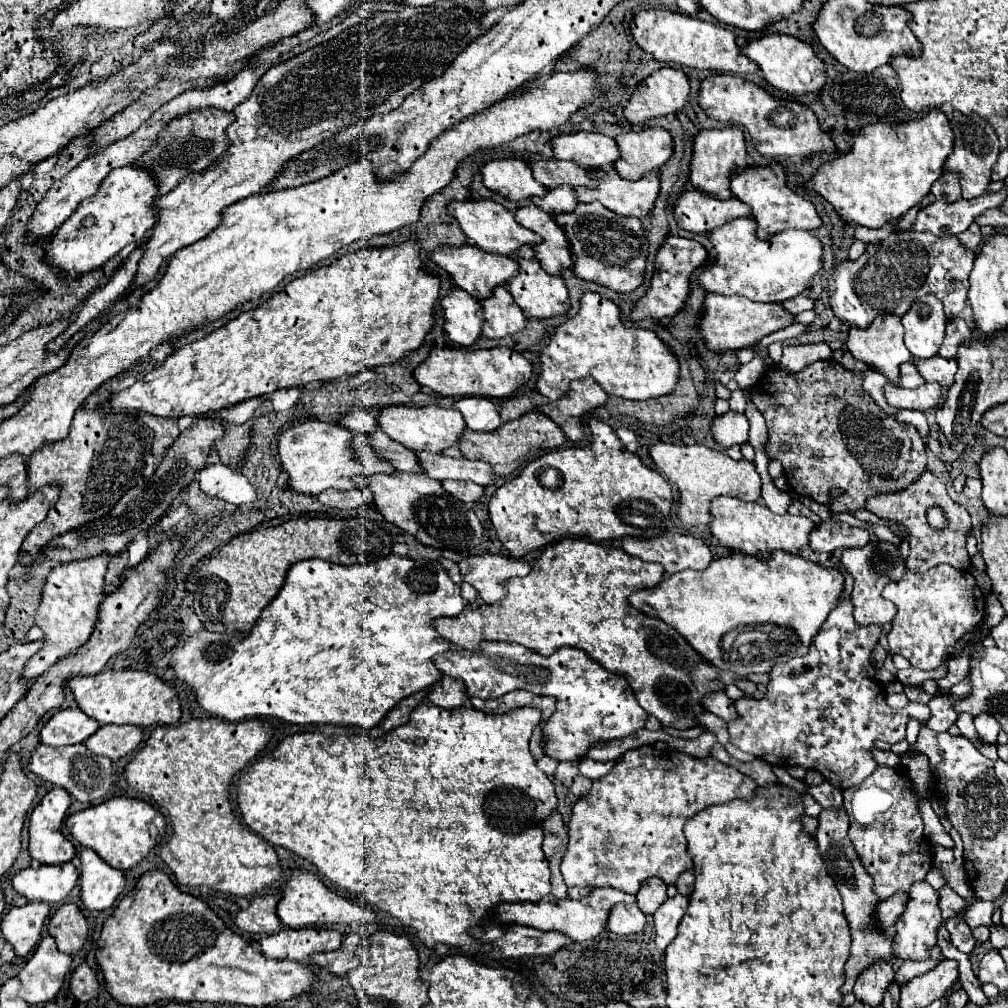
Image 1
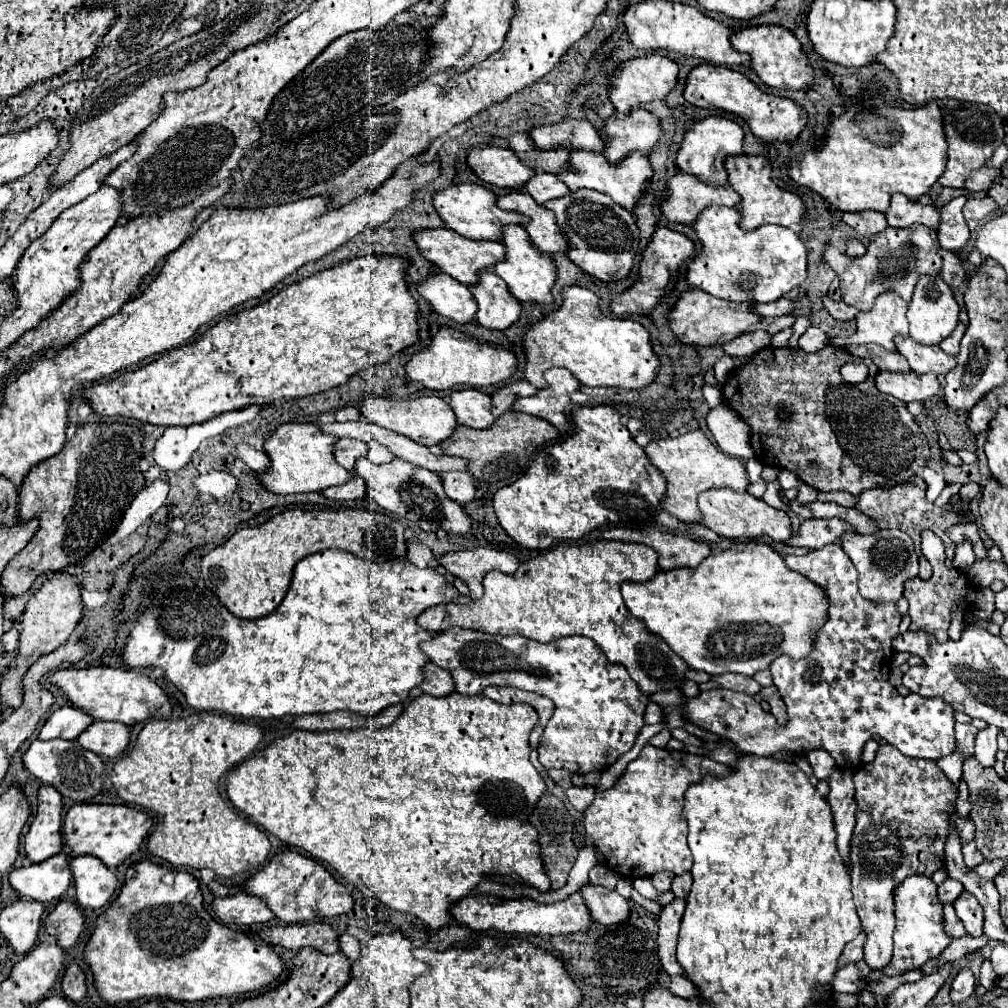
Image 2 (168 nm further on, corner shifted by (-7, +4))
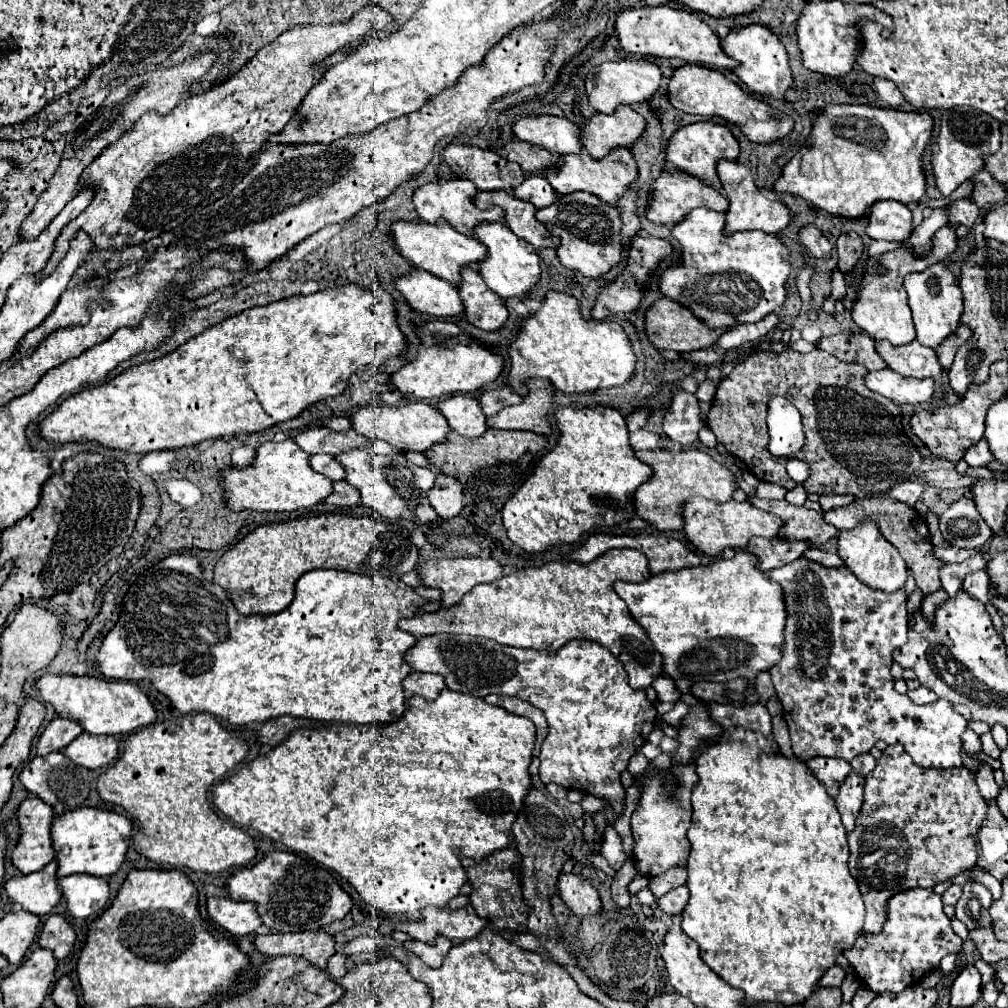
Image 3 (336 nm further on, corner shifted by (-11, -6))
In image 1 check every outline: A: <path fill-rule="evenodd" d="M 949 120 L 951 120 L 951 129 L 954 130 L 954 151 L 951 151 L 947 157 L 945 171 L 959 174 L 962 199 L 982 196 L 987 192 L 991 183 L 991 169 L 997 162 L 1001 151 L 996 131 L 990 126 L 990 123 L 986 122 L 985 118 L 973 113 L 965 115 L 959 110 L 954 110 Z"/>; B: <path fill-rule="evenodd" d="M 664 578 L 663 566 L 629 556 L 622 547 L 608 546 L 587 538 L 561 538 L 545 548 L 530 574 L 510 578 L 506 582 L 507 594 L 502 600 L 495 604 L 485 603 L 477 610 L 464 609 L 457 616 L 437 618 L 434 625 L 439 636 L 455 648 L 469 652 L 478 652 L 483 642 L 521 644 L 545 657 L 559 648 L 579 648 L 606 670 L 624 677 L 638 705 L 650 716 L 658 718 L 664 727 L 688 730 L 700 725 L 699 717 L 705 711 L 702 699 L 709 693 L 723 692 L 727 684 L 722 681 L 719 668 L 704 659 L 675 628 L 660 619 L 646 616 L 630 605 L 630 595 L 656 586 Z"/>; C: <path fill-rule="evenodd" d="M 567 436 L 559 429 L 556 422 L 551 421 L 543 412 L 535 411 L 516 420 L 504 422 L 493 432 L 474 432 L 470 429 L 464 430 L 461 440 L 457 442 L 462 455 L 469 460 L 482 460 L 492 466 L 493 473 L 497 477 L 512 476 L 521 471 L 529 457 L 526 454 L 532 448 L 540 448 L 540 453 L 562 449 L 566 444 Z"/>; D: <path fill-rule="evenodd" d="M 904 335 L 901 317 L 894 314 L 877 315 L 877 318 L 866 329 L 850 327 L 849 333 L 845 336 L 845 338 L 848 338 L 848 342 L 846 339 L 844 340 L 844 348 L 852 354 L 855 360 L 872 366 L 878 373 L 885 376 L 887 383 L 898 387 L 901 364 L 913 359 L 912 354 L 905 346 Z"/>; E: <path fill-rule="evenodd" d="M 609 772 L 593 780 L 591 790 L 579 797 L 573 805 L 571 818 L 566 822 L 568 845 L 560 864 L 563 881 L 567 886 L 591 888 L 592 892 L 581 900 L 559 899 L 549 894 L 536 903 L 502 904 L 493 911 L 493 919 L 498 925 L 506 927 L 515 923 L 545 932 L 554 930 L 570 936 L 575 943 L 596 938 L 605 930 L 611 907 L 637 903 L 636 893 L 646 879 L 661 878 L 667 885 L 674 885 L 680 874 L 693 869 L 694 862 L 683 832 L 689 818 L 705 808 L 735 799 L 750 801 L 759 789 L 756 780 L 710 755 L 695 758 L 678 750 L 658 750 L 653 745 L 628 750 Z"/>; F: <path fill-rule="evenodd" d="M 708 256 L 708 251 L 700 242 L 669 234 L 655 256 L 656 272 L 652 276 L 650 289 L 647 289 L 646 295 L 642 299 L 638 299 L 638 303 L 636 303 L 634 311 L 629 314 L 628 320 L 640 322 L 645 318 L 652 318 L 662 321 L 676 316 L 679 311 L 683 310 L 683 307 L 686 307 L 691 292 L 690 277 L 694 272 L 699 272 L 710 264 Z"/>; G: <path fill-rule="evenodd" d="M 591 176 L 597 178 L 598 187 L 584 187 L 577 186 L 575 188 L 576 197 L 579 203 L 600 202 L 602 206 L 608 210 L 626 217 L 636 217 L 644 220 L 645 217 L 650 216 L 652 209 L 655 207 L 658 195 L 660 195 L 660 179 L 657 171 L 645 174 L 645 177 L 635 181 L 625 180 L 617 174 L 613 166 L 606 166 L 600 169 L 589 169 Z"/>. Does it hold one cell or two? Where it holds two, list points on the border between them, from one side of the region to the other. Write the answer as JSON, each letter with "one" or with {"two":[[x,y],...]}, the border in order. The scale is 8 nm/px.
{"A":"one","B":"one","C":"one","D":"one","E":{"two":[[592,889],[597,886],[609,886],[635,895]]},"F":"one","G":"one"}

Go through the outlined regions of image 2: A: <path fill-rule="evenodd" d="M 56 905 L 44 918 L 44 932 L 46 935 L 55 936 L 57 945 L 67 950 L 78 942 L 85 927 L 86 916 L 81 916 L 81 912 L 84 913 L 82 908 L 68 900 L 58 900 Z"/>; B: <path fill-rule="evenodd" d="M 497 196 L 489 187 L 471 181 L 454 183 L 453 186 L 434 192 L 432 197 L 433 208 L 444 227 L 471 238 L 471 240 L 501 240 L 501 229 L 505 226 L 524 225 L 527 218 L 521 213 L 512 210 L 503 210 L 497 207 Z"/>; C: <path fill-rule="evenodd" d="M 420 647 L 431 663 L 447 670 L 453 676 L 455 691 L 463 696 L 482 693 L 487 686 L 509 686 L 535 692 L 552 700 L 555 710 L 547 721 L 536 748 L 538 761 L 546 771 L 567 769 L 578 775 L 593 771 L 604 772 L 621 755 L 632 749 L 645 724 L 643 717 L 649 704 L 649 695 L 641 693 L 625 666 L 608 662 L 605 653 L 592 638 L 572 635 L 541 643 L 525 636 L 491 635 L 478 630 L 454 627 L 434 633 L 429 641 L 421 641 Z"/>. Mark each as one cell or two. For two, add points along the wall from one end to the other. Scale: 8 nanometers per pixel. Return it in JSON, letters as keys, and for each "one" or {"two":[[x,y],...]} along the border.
{"A":"one","B":"one","C":"one"}

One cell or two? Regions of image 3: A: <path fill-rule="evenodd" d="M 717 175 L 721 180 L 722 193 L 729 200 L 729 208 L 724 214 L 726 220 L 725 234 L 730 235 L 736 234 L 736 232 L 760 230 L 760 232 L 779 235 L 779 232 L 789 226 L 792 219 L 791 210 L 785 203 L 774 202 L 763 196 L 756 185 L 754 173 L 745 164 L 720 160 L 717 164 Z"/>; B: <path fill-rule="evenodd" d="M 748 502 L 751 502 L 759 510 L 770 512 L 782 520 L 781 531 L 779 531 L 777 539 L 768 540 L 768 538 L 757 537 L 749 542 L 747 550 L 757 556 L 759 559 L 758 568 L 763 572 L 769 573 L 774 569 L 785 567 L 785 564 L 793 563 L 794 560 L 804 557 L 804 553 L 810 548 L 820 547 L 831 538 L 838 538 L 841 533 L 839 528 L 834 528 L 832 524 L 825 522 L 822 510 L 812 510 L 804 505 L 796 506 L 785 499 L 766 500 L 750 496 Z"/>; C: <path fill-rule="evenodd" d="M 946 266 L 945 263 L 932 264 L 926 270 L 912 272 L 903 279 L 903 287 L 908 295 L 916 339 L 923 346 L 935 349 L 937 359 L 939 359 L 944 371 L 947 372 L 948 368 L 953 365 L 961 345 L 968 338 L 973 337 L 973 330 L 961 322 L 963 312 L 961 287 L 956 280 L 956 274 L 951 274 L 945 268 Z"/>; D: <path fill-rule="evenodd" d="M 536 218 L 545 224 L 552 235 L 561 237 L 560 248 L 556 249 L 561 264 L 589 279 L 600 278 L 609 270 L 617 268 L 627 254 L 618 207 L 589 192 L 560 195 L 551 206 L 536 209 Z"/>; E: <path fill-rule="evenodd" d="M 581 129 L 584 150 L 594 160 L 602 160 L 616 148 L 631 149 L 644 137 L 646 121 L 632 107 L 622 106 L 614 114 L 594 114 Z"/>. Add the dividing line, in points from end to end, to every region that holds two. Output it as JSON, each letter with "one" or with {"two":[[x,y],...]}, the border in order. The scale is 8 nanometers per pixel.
{"A":"one","B":{"two":[[778,538],[781,537],[788,541],[805,538],[811,542],[812,546]]},"C":{"two":[[961,322],[956,331],[949,335],[936,349]]},"D":"one","E":"one"}

